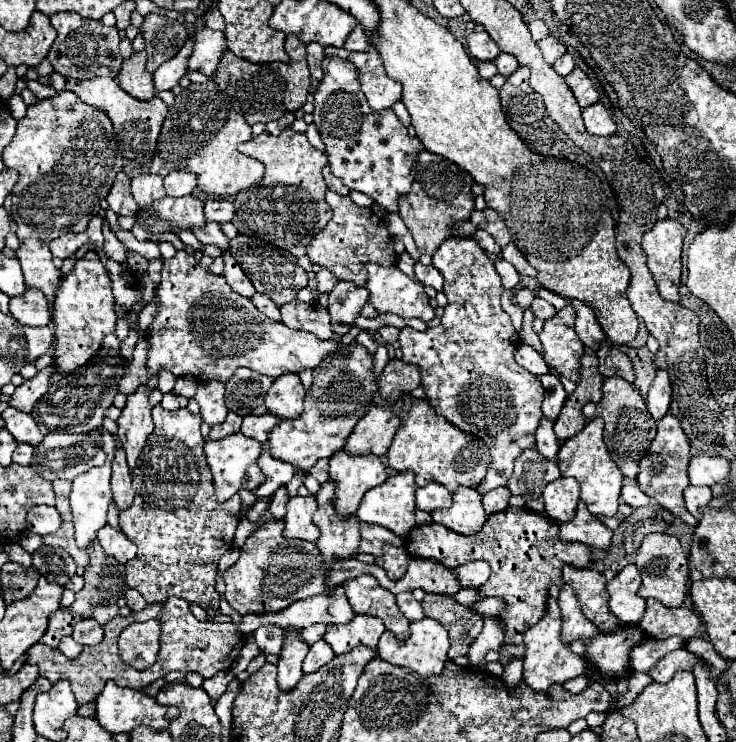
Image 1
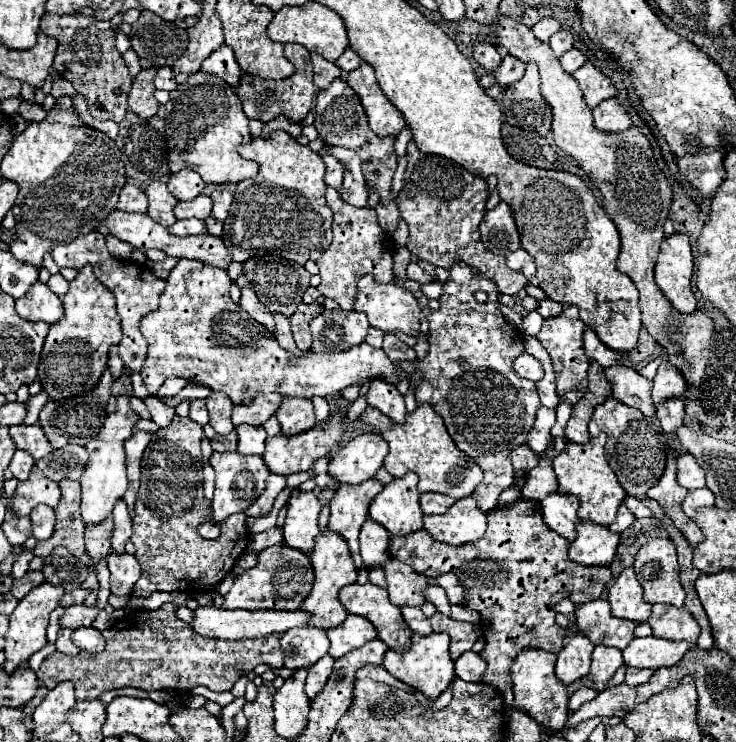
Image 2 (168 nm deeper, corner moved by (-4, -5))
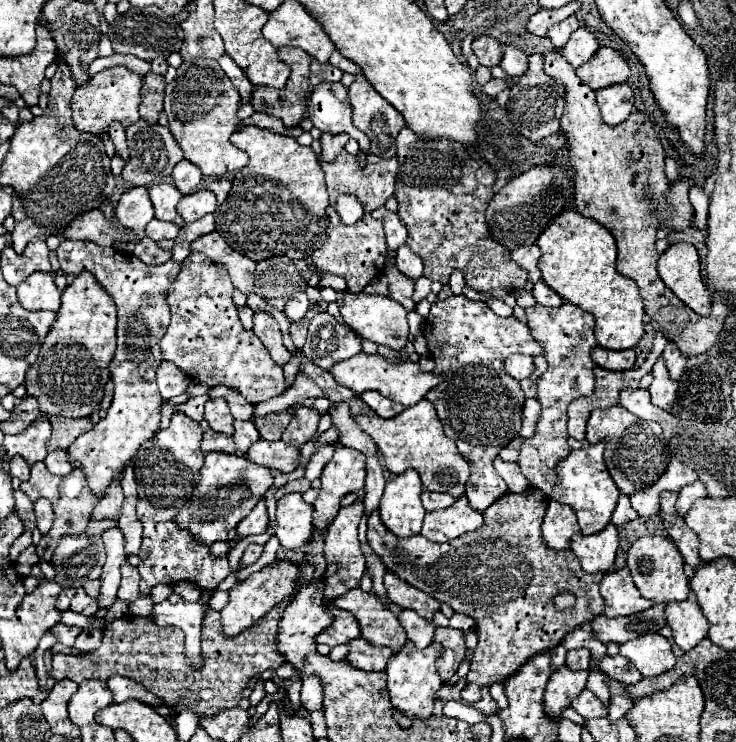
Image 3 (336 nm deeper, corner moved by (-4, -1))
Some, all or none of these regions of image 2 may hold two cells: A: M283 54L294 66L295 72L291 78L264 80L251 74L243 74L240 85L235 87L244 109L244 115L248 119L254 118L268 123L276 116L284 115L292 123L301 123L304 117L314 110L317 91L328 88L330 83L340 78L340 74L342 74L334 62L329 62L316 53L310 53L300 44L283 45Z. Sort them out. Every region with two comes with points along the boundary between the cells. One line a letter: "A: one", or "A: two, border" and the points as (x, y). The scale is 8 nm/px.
A: two, border (311, 53), (312, 81), (318, 89)

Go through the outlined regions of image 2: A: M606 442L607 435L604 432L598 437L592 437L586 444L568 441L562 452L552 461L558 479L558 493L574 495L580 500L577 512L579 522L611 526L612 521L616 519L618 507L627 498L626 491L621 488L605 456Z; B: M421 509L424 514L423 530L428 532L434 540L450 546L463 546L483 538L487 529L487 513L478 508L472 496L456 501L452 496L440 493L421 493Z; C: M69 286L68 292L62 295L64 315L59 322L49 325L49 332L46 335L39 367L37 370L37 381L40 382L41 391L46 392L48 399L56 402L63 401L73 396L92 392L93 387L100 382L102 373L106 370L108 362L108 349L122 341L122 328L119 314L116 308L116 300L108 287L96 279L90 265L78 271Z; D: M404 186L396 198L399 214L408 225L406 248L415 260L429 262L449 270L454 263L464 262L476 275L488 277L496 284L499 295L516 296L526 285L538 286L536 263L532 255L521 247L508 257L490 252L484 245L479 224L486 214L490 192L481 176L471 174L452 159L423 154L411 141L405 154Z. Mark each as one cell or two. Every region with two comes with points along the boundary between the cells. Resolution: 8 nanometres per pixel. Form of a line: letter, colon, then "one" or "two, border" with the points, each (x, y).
A: one
B: two, border (457, 501), (444, 513), (424, 515)
C: one
D: two, border (505, 257), (505, 263), (512, 270), (519, 271), (528, 282)

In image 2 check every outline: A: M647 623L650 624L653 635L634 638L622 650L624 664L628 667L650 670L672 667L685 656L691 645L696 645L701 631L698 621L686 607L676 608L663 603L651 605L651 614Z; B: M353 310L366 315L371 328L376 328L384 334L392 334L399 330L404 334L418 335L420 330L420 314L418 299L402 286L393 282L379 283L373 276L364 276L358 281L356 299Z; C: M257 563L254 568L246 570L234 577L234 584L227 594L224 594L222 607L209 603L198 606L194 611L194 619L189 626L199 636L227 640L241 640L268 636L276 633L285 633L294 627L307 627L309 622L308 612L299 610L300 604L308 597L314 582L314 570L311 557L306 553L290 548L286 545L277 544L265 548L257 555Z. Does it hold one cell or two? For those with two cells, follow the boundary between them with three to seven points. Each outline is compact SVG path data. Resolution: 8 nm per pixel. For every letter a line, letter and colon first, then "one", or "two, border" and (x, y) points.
A: two, border (652, 635), (672, 640), (685, 640), (690, 645)
B: one
C: two, border (222, 607), (250, 611), (258, 609), (298, 609)

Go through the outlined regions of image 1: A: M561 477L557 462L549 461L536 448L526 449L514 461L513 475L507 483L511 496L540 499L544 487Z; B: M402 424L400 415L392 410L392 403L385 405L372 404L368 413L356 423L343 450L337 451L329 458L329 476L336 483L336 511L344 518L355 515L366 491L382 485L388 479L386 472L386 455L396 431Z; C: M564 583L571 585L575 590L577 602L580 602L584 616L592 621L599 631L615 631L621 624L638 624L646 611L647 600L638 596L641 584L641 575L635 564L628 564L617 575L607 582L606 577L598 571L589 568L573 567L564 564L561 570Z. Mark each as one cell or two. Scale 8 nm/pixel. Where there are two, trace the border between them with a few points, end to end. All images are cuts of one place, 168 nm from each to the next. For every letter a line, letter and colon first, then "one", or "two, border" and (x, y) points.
A: one
B: two, border (342, 450), (350, 454), (372, 453), (383, 457)
C: two, border (607, 582), (605, 589), (608, 596), (608, 608), (621, 623)

